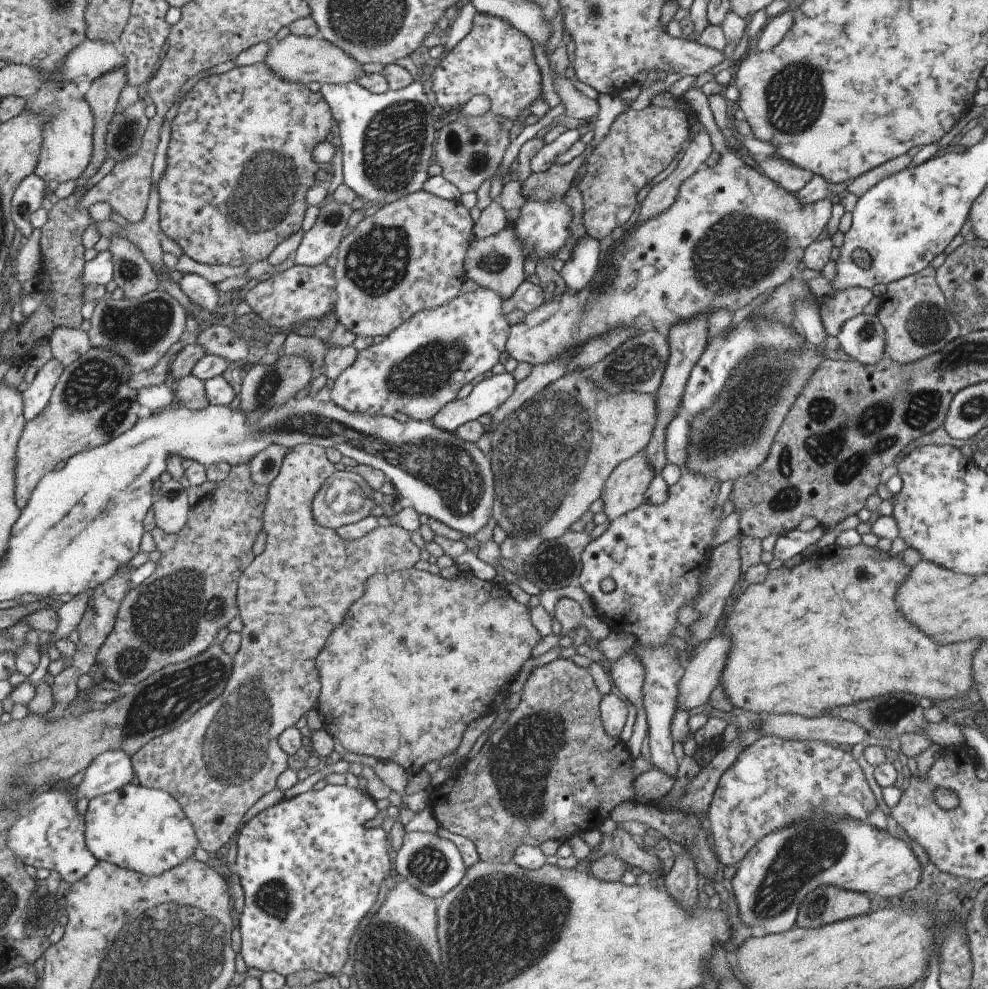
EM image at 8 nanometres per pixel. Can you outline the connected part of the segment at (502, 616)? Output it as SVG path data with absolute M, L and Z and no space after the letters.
M413 567L375 574L365 584L363 596L349 606L347 618L343 620L345 622L341 622L341 626L335 626L335 630L315 658L315 668L320 672L320 694L316 698L315 709L323 716L324 729L333 739L337 739L346 752L397 764L411 774L423 769L427 762L439 762L444 756L455 752L468 724L495 710L496 695L506 691L508 678L513 679L522 664L531 658L531 651L540 639L537 630L531 625L526 606L515 602L505 591L495 587L493 582L478 580L472 572L465 572L464 575L458 575L451 580L427 571L419 572Z

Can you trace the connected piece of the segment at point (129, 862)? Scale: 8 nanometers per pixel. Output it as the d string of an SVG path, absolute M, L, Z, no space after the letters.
M127 784L95 796L85 812L86 846L97 861L106 861L147 876L159 876L194 857L198 847L194 830L179 804L164 791Z

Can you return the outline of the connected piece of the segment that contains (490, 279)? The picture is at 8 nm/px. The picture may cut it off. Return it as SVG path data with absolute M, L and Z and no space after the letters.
M508 225L494 236L487 236L483 240L471 239L467 246L464 259L464 272L466 279L471 279L478 287L495 290L503 299L511 296L523 280L523 256L521 244L515 240L515 234Z

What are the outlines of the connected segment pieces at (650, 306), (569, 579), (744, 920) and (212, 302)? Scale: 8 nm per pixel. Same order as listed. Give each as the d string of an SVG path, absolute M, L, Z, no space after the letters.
M699 87L688 89L685 99L709 134L712 151L719 154L719 160L710 168L703 166L693 176L685 178L679 186L675 202L667 210L639 222L623 236L623 242L613 248L613 254L609 254L609 258L596 267L596 270L607 268L611 272L611 266L615 266L615 274L607 284L601 284L597 292L593 290L592 277L585 290L573 294L565 288L559 298L543 302L533 312L526 314L521 322L510 326L504 351L517 363L527 362L535 366L557 360L557 356L561 356L565 350L579 347L617 326L633 326L638 334L651 328L667 336L668 329L679 320L689 320L705 312L711 315L723 308L735 312L759 294L789 281L791 274L796 272L795 266L801 261L803 250L811 242L819 240L830 218L832 204L829 200L824 198L811 204L801 204L795 198L795 193L787 194L785 190L779 190L761 172L741 162L736 152L729 148L715 126L707 96Z
M567 531L559 538L541 542L537 549L532 552L527 563L523 563L525 579L535 585L542 592L545 590L559 590L565 586L575 587L578 585L580 572L581 554L589 544L590 536L586 532Z
M811 812L811 814L805 814L799 820L793 820L791 824L775 830L767 834L766 837L761 838L749 853L739 862L739 868L735 872L735 876L731 879L733 885L733 898L732 900L737 905L737 912L739 912L739 920L742 924L745 924L747 928L753 930L754 935L769 935L776 933L783 933L790 930L793 923L796 920L796 915L801 905L801 900L806 898L811 890L815 890L817 886L837 886L837 888L843 888L843 890L853 890L853 892L863 892L874 898L875 902L885 901L887 899L896 899L899 894L903 894L909 890L913 890L920 880L921 868L920 863L917 861L916 856L911 852L911 849L907 846L903 840L893 838L889 836L886 831L877 830L873 828L870 823L861 822L861 820L855 820L855 818L835 818L835 816L829 816L829 814L821 814L821 812Z
M183 274L178 282L181 292L207 314L217 312L217 290L211 282L197 274Z

